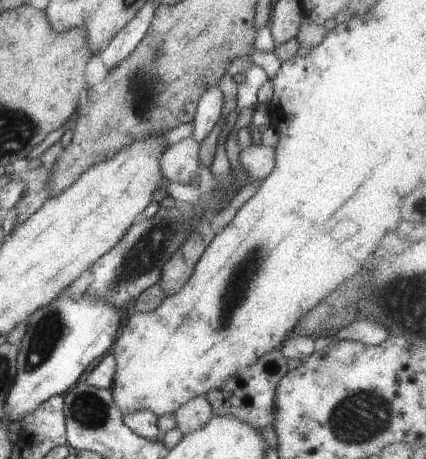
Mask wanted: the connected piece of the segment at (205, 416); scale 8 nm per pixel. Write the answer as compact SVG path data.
M204 394L188 400L174 414L176 428L180 429L184 435L206 426L212 416L212 404L208 402L208 398Z

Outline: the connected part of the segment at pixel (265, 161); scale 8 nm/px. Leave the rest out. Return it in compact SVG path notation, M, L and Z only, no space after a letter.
M251 144L239 156L240 164L251 182L266 178L276 166L276 148L270 146Z

